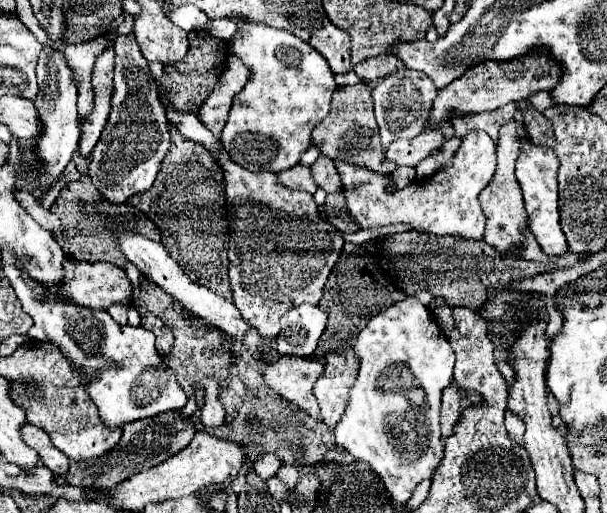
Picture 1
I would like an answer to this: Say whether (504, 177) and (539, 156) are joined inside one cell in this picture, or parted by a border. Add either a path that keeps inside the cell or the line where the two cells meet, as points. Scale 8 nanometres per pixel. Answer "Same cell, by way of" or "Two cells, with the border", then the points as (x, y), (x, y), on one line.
Two cells, with the border (527, 134), (519, 138), (521, 151), (515, 164), (517, 180), (523, 191), (527, 213), (527, 228)

